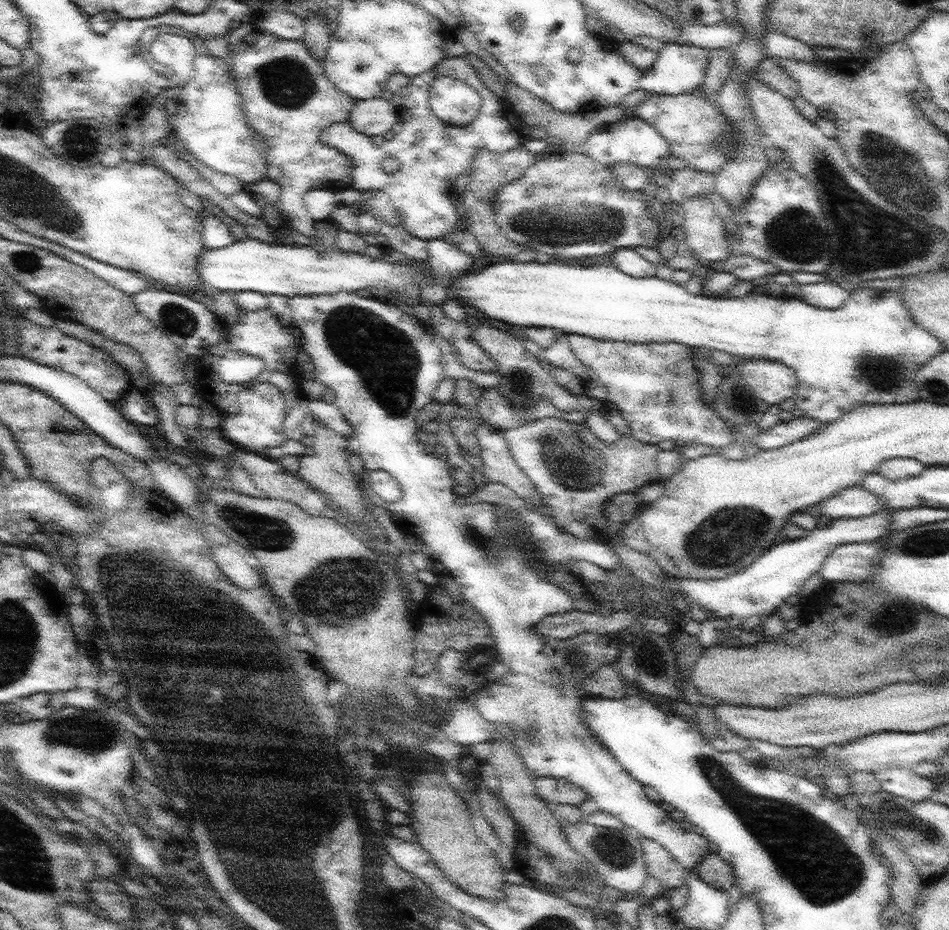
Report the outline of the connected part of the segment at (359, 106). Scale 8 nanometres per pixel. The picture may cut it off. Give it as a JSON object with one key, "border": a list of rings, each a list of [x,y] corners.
{"border":[[[381,97],[357,100],[349,118],[349,125],[369,137],[383,135],[400,120],[399,113],[400,107]]]}

